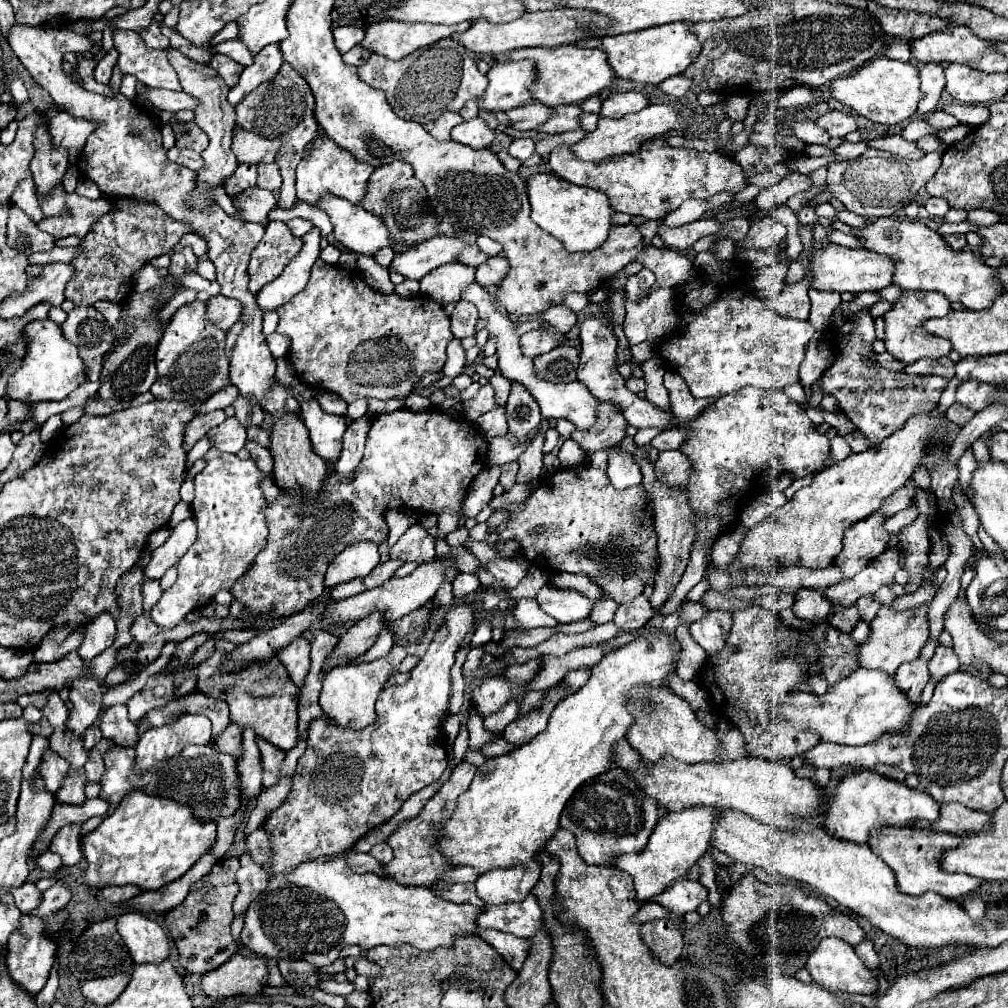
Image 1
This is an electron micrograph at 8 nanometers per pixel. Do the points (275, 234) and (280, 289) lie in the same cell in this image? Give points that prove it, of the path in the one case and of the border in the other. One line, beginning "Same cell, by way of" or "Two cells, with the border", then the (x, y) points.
Two cells, with the border (261, 290), (262, 287), (265, 287), (268, 283), (275, 281), (284, 272), (284, 269), (290, 264), (290, 261), (293, 261), (294, 257), (297, 256)

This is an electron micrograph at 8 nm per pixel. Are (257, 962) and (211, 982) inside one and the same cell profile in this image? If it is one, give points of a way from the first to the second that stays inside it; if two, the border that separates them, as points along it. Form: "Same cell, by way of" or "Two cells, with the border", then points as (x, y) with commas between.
Same cell, by way of (249, 968)

